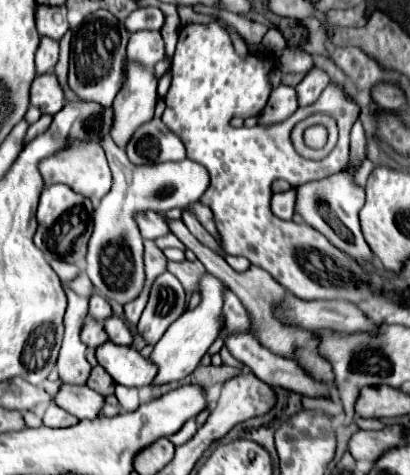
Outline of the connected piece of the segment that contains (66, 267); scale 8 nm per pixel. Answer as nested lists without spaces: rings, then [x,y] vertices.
[[[54,259],[54,261],[50,263],[50,267],[56,271],[56,275],[58,275],[62,281],[70,281],[70,279],[74,279],[74,277],[78,275],[78,267],[72,265],[72,263],[68,263],[68,261]]]

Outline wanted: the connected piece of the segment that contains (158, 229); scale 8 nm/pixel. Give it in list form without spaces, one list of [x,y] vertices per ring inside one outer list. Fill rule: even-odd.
[[[154,211],[140,213],[140,217],[136,217],[136,223],[140,225],[140,233],[144,239],[158,239],[158,237],[170,233],[166,221]]]

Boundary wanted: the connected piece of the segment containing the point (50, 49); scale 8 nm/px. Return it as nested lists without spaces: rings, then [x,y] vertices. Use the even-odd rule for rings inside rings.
[[[50,37],[40,39],[40,47],[36,51],[36,73],[48,73],[54,69],[58,61],[58,41],[52,41]]]

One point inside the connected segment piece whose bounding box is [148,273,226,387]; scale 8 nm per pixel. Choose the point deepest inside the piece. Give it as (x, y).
(176, 355)

